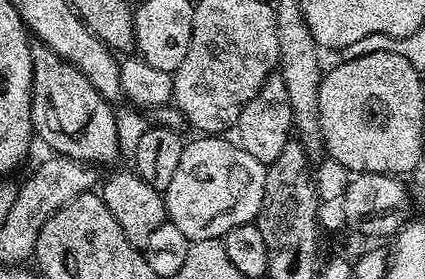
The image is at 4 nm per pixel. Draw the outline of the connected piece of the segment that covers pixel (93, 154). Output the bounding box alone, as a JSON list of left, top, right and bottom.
[31,43,119,166]

